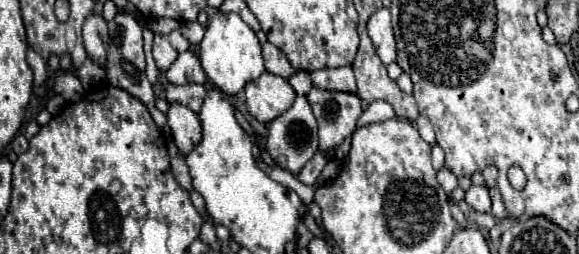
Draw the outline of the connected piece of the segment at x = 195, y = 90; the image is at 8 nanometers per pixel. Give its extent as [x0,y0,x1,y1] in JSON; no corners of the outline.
[166,84,206,112]

